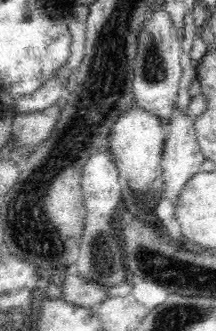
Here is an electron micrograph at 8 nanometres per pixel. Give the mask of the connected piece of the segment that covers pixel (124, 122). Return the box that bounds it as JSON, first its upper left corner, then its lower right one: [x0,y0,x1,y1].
[107,107,166,193]

